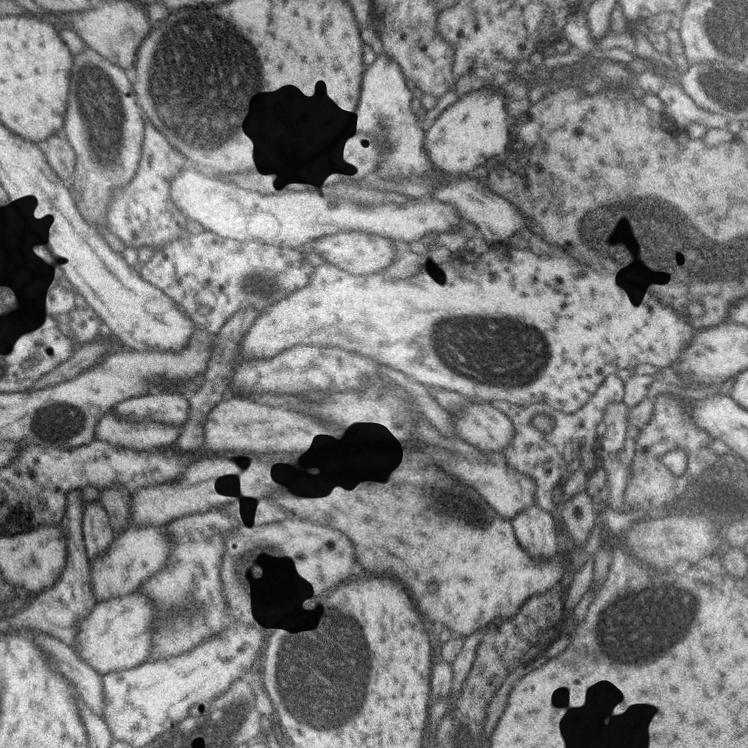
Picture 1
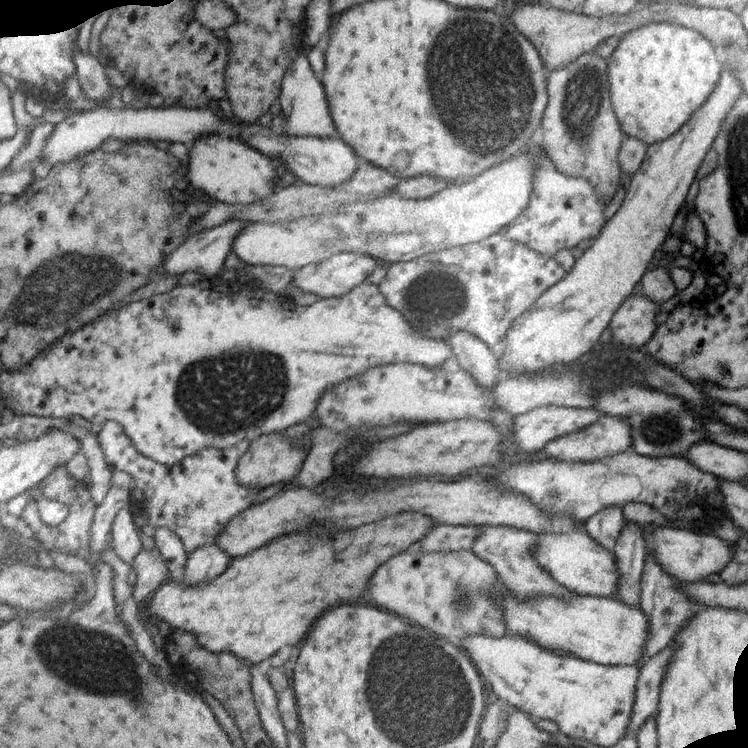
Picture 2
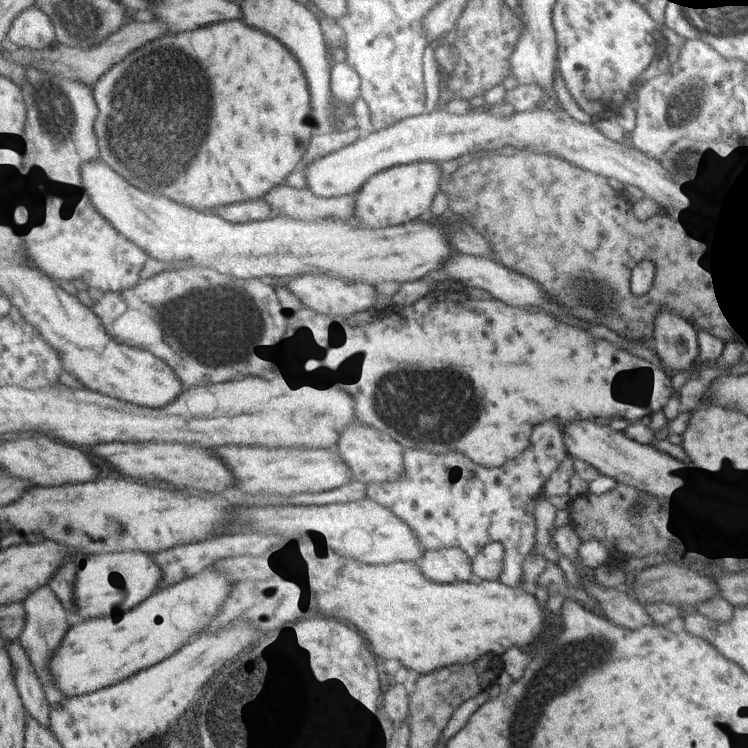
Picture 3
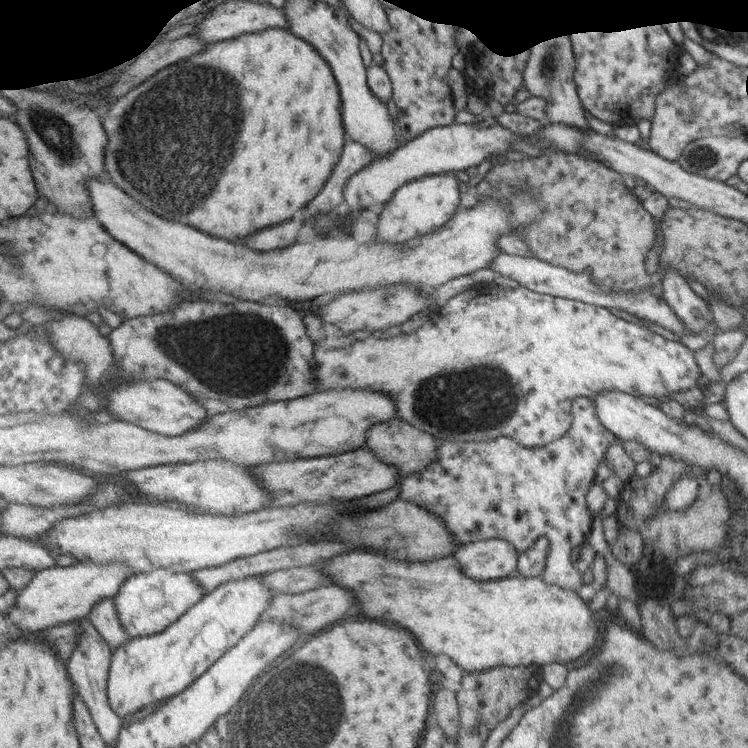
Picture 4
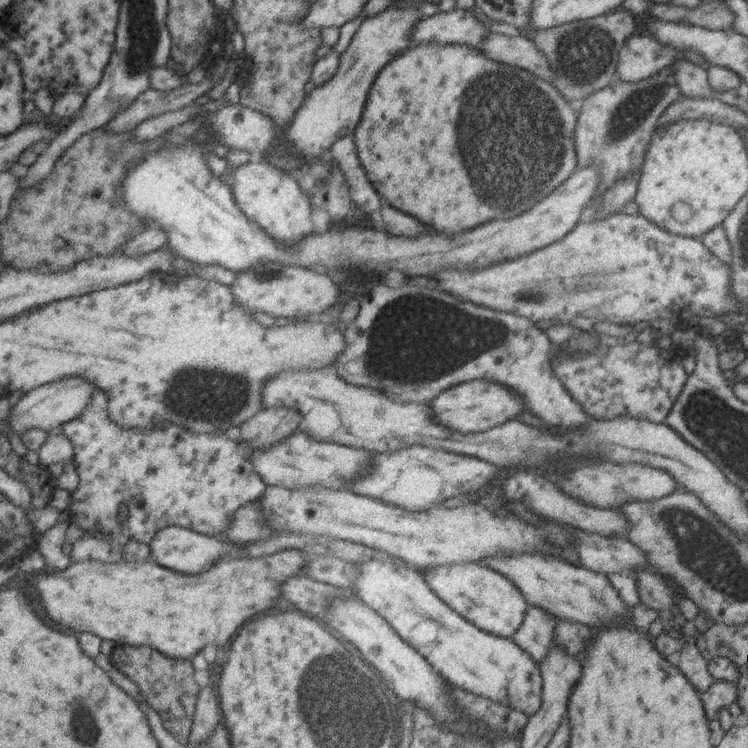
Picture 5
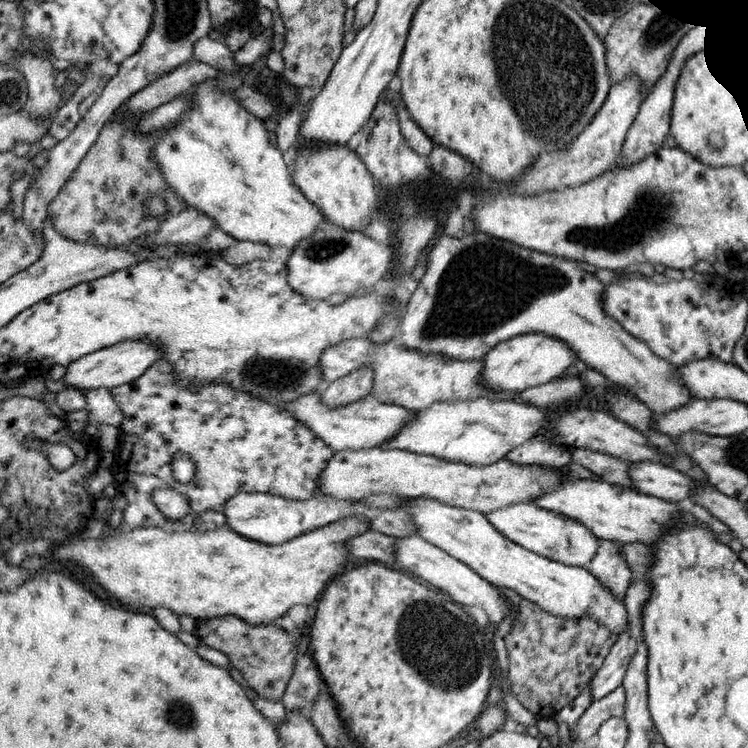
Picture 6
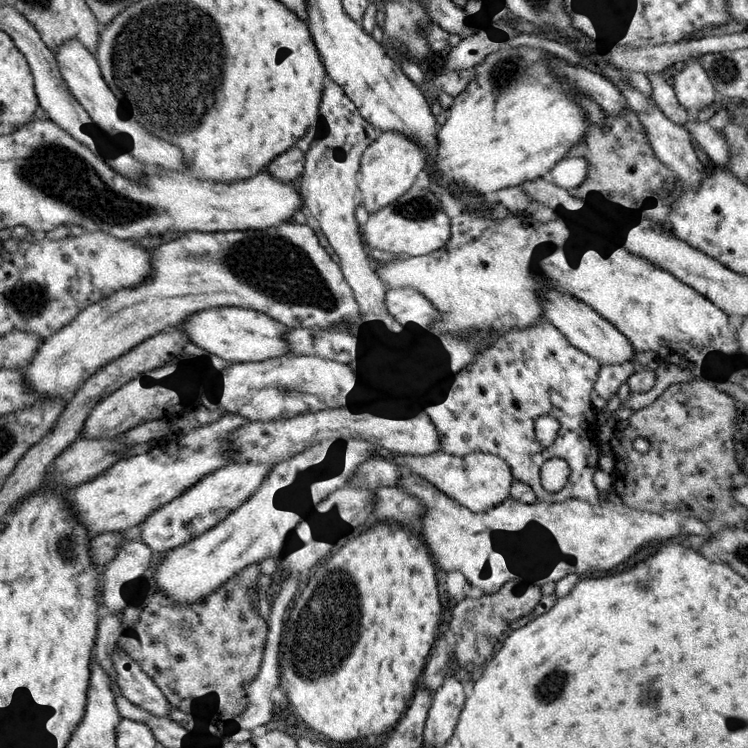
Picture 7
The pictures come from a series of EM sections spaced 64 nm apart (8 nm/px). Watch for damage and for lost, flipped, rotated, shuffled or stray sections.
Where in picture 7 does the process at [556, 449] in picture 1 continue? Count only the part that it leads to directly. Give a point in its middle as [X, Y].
[493, 408]

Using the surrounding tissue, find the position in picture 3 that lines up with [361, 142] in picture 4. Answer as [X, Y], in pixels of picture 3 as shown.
[327, 132]

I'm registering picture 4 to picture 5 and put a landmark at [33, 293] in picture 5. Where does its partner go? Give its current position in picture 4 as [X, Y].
[628, 304]

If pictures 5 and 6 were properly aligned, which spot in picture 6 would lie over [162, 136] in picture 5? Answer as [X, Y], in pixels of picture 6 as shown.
[206, 108]

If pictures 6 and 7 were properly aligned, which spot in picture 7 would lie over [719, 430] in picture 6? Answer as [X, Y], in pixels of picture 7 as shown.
[8, 412]

